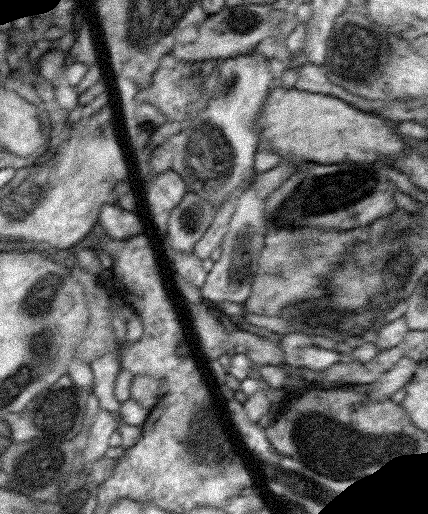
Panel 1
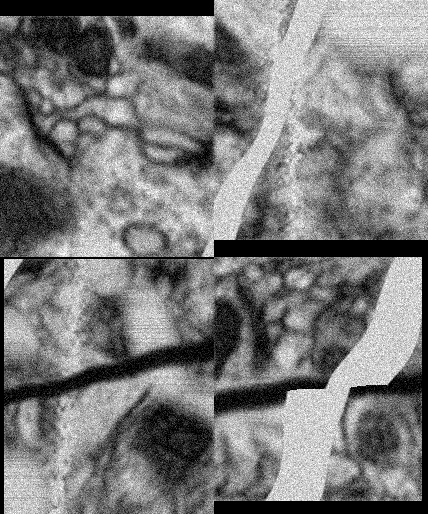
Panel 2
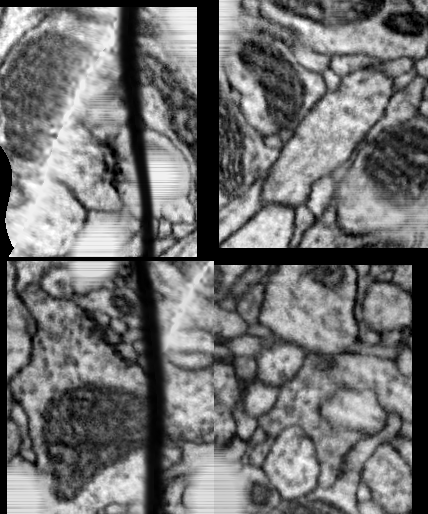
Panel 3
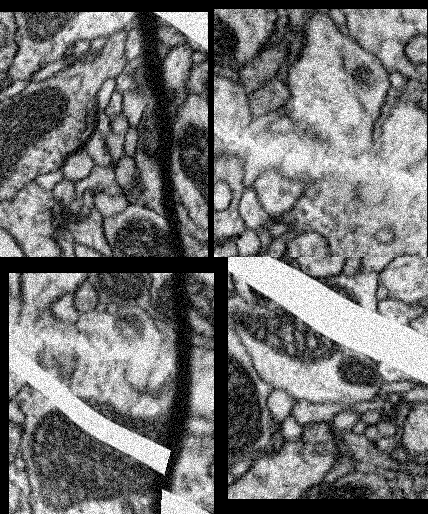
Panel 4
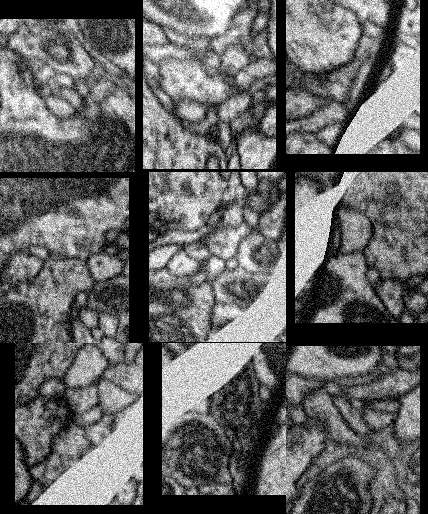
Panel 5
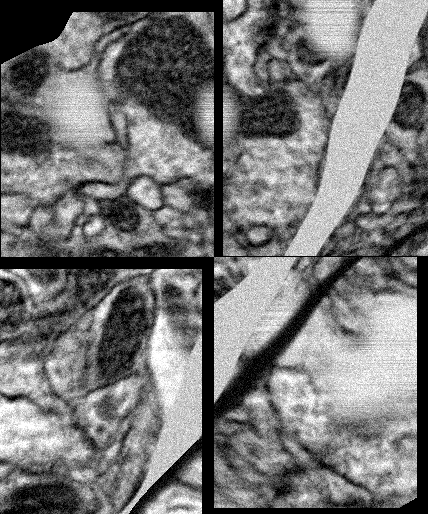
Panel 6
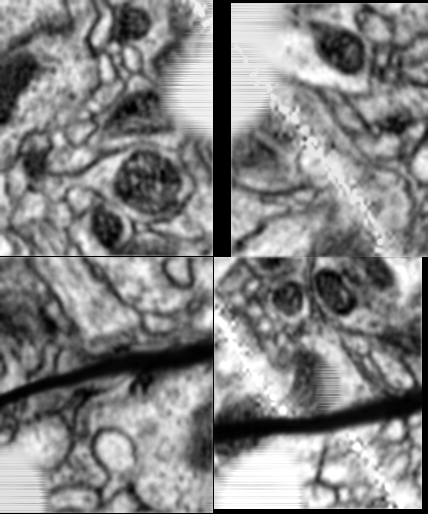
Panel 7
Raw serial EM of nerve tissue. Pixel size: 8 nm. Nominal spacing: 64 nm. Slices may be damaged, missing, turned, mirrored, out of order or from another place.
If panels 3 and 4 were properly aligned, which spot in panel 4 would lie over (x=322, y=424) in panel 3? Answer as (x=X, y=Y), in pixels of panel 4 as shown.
(x=340, y=237)

